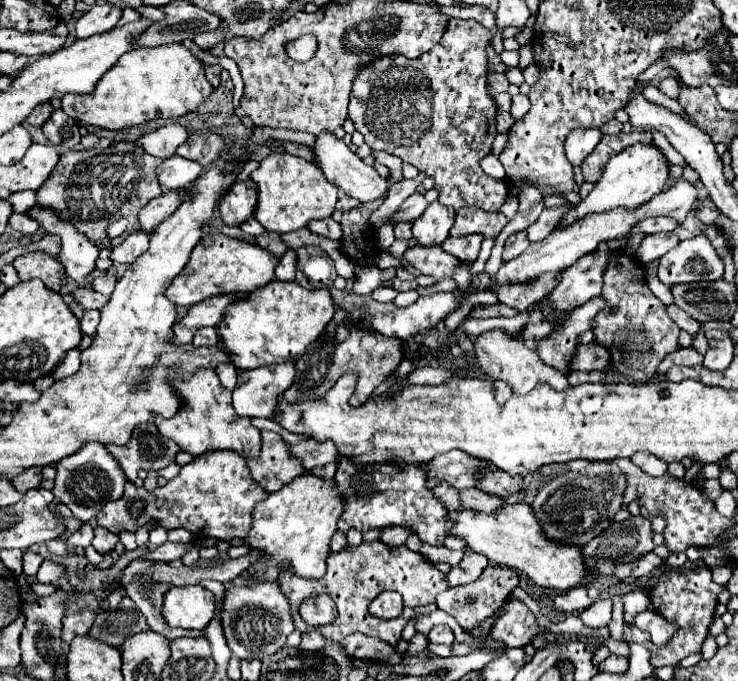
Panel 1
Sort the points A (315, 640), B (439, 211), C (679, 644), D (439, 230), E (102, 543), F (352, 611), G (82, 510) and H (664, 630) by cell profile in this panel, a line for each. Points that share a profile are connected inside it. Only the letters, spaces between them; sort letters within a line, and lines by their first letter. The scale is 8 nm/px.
A
B D
C
E
F
G
H

